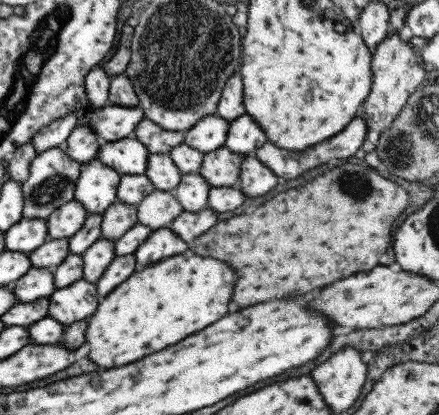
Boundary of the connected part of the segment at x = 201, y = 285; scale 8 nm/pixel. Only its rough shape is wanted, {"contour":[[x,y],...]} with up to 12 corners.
{"contour":[[189,249],[119,283],[87,318],[110,369],[228,313],[234,275]]}

